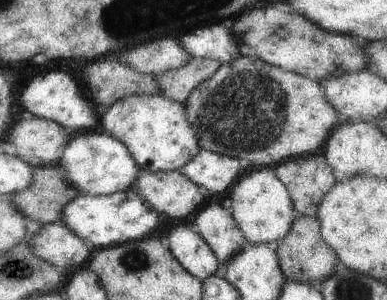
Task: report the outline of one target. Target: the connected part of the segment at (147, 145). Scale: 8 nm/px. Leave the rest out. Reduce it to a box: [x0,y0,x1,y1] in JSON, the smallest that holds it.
[99,95,200,171]

